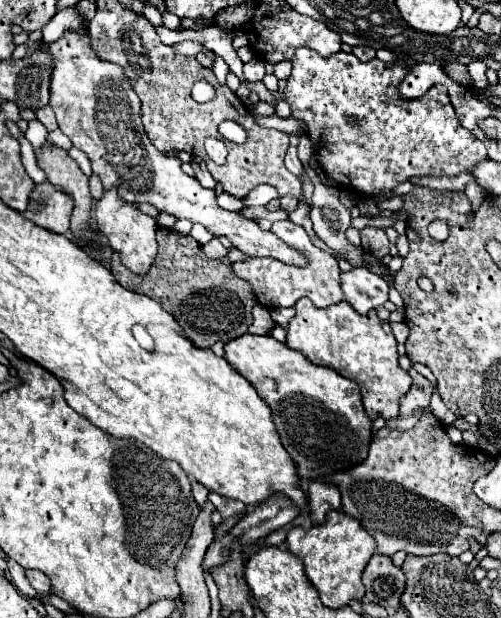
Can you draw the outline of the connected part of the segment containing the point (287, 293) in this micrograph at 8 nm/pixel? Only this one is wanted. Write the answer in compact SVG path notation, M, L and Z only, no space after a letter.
M290 220L286 222L276 222L272 226L272 230L290 246L298 248L300 252L304 252L306 256L310 256L310 264L306 268L296 268L296 266L288 266L282 264L274 258L252 258L248 262L236 262L234 264L234 272L244 278L246 282L250 282L254 286L254 294L258 298L258 302L266 308L276 308L276 306L294 306L298 302L298 298L310 298L312 304L316 308L328 308L332 304L338 304L342 300L342 290L340 290L340 268L336 264L336 260L318 250L316 246L312 246L306 230L302 226L292 224Z

